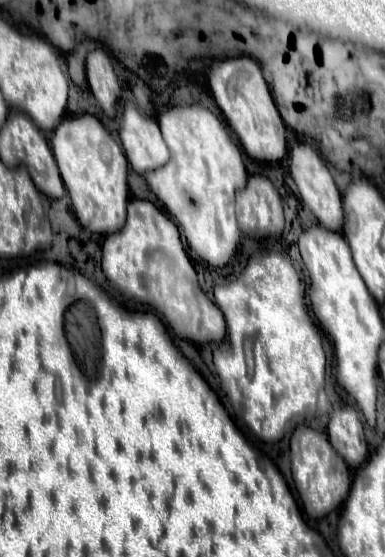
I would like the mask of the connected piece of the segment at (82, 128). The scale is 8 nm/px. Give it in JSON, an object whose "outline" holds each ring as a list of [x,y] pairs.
{"outline":[[[91,114],[65,116],[51,136],[51,150],[79,224],[99,234],[119,232],[127,220],[129,168],[121,146],[111,138],[105,126]]]}

